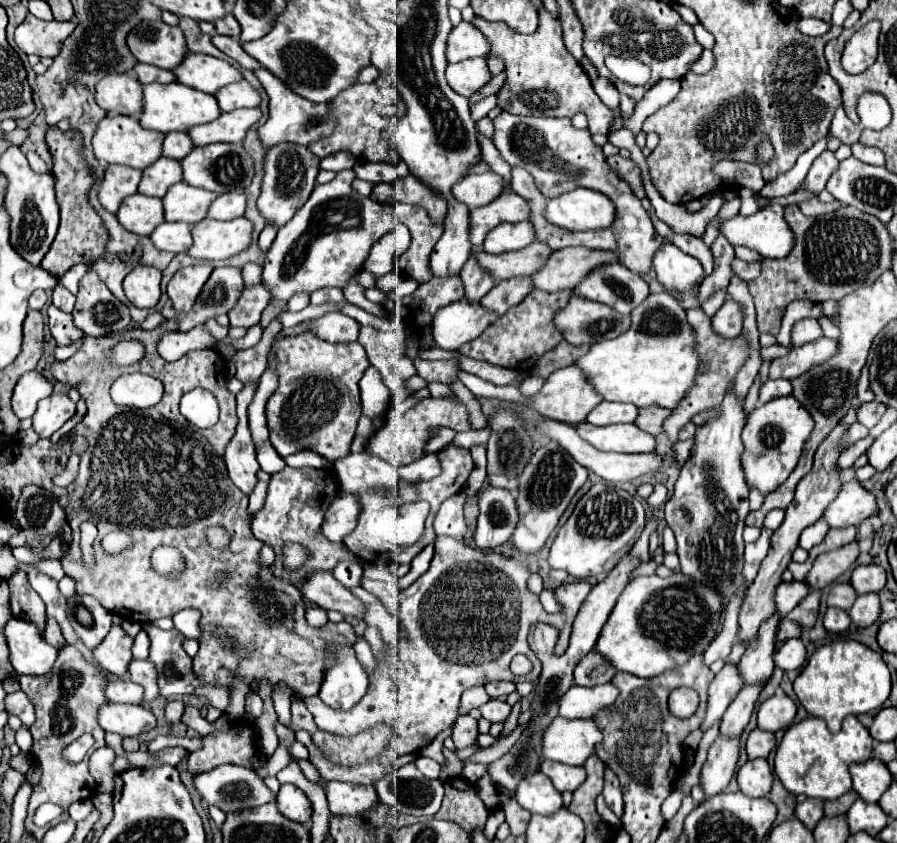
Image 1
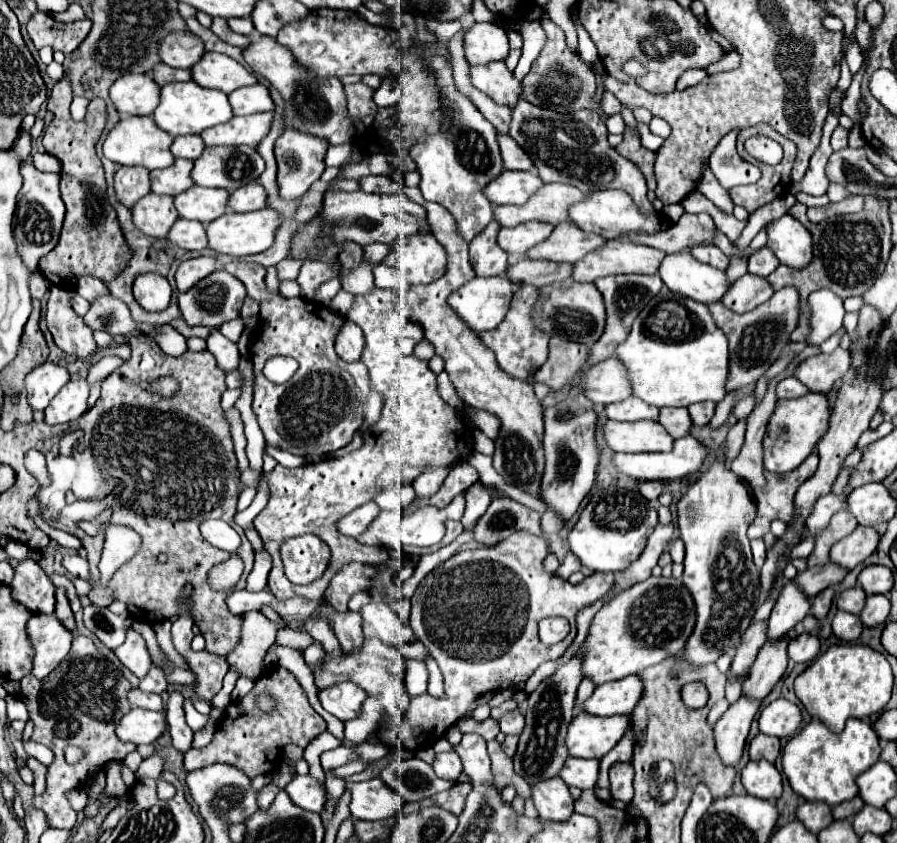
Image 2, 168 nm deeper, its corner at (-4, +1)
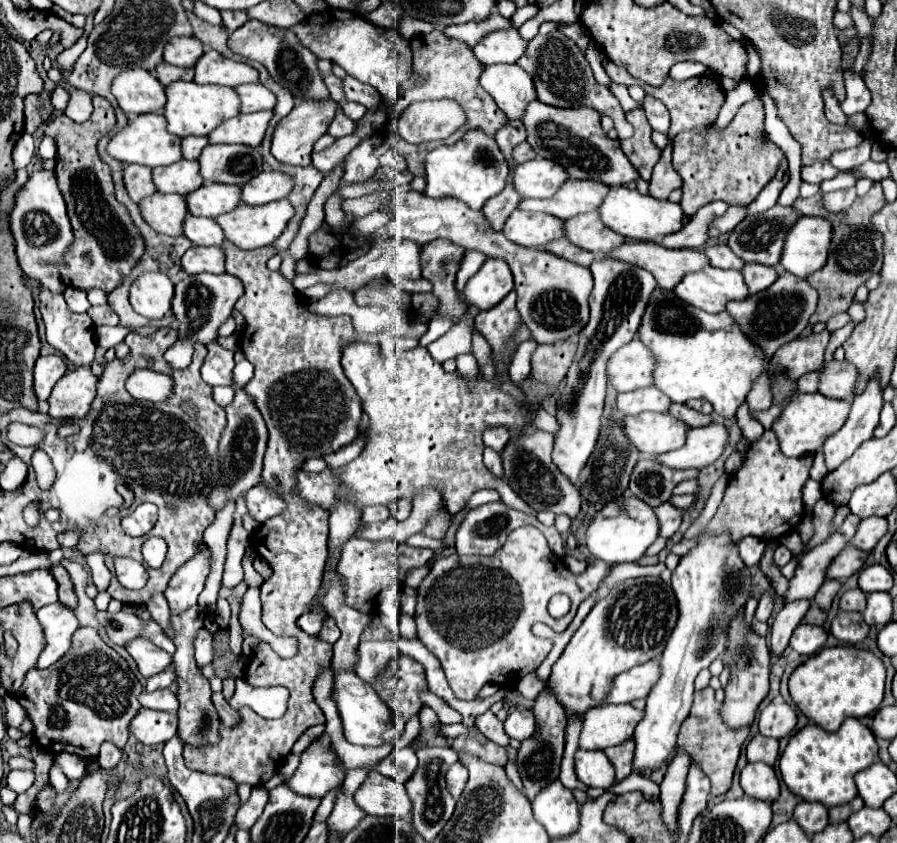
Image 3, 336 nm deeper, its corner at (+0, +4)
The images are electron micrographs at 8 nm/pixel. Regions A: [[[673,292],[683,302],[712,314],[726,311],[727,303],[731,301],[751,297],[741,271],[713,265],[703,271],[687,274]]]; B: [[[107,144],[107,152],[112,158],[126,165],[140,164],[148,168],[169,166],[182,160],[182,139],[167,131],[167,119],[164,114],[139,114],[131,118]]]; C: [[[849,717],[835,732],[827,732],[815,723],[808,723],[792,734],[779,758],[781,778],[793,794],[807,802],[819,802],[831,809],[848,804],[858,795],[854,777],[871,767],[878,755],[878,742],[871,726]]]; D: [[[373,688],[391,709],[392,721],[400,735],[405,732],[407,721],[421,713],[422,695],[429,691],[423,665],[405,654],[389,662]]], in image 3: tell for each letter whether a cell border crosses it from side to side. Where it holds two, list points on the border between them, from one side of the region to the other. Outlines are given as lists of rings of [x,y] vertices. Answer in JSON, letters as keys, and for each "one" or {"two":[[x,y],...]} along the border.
{"A":"one","B":"one","C":"one","D":"one"}

